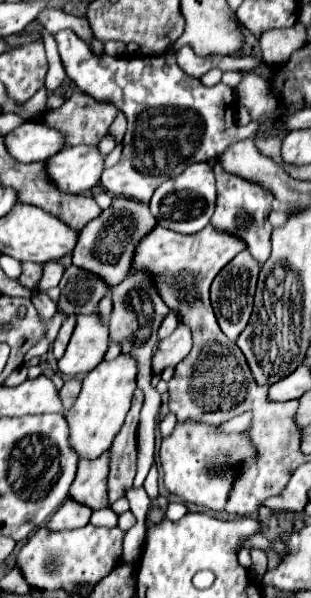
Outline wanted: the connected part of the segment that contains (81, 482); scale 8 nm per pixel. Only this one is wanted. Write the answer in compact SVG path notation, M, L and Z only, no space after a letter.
M110 449L96 459L82 459L78 463L76 481L70 489L70 499L90 509L106 507L106 479L110 465Z

